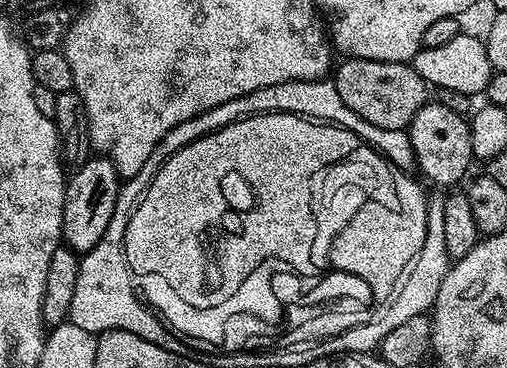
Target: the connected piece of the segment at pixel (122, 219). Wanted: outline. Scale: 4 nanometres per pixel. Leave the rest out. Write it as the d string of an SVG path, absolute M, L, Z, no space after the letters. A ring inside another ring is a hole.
M327 78L269 84L269 88L257 88L257 92L249 92L237 100L229 100L229 104L217 104L217 108L209 108L209 112L201 112L197 117L185 120L185 124L177 124L177 128L165 132L157 148L149 152L149 160L145 160L141 172L137 172L137 176L126 179L120 185L117 204L113 208L113 217L109 219L109 228L105 228L105 236L101 236L101 240L97 240L92 250L82 255L79 261L77 288L73 292L69 315L70 322L77 324L77 328L85 328L85 332L96 336L105 333L106 330L124 330L133 332L133 336L141 336L153 344L163 346L166 350L184 349L184 339L172 333L159 315L144 305L137 293L125 256L125 228L136 204L147 190L147 185L151 183L153 176L157 176L163 163L168 162L177 151L188 146L190 142L196 142L199 138L212 134L214 130L225 128L229 124L241 121L242 118L250 118L252 114L294 114L300 118L341 126L345 130L351 130L362 142L367 142L378 150L392 166L410 171L416 165L413 144L407 130L376 128L369 124L369 120L361 120L361 116L357 116L357 112L353 112L353 108L349 108L345 100L341 100L334 81Z

